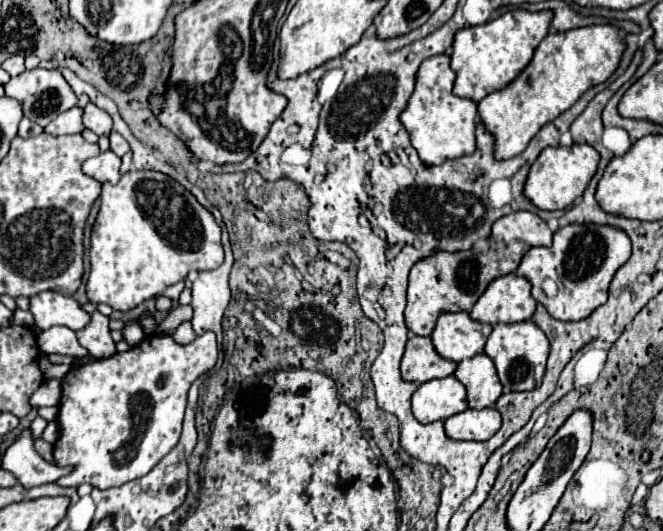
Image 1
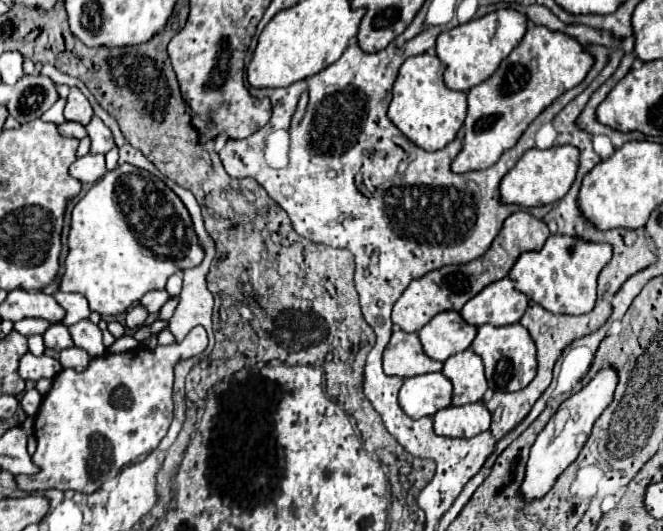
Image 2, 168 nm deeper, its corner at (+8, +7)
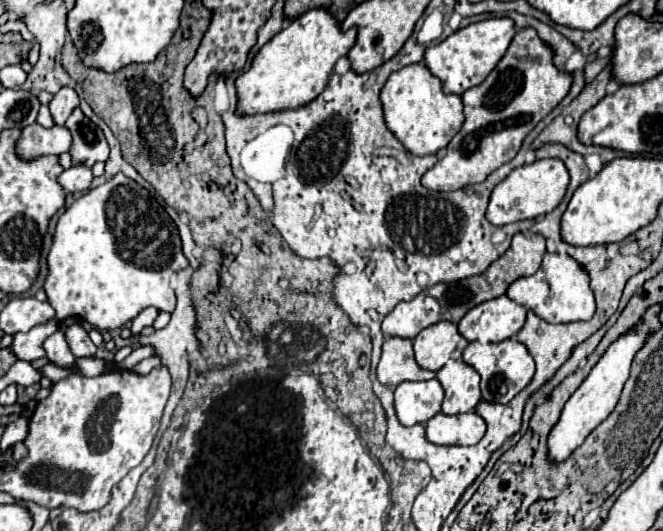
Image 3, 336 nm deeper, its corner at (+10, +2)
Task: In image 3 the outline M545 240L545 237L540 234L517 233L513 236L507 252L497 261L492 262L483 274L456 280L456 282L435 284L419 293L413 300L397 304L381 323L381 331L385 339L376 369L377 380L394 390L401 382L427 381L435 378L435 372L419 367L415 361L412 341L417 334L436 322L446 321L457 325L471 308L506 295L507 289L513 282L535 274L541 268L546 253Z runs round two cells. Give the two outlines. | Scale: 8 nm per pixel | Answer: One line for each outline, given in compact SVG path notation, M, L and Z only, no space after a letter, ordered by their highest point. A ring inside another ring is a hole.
M517 233L513 236L507 252L497 261L492 262L483 274L456 280L456 282L435 284L419 293L413 300L400 302L381 323L383 336L408 338L413 341L421 330L436 322L446 321L457 325L471 308L506 295L507 289L513 282L535 274L541 268L542 259L546 253L545 240L545 237L540 234Z
M399 337L384 339L376 371L377 380L392 390L401 382L427 381L436 376L435 372L419 367L412 341Z

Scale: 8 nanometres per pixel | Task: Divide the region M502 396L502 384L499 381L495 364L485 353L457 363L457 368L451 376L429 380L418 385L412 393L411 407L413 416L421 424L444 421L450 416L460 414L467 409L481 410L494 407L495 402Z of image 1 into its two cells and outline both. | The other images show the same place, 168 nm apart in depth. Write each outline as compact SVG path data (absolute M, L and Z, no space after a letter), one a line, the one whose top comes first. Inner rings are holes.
M485 353L458 362L453 376L465 386L469 409L494 407L502 396L495 364Z
M453 375L418 385L410 402L413 416L421 424L444 421L469 409L465 386Z

